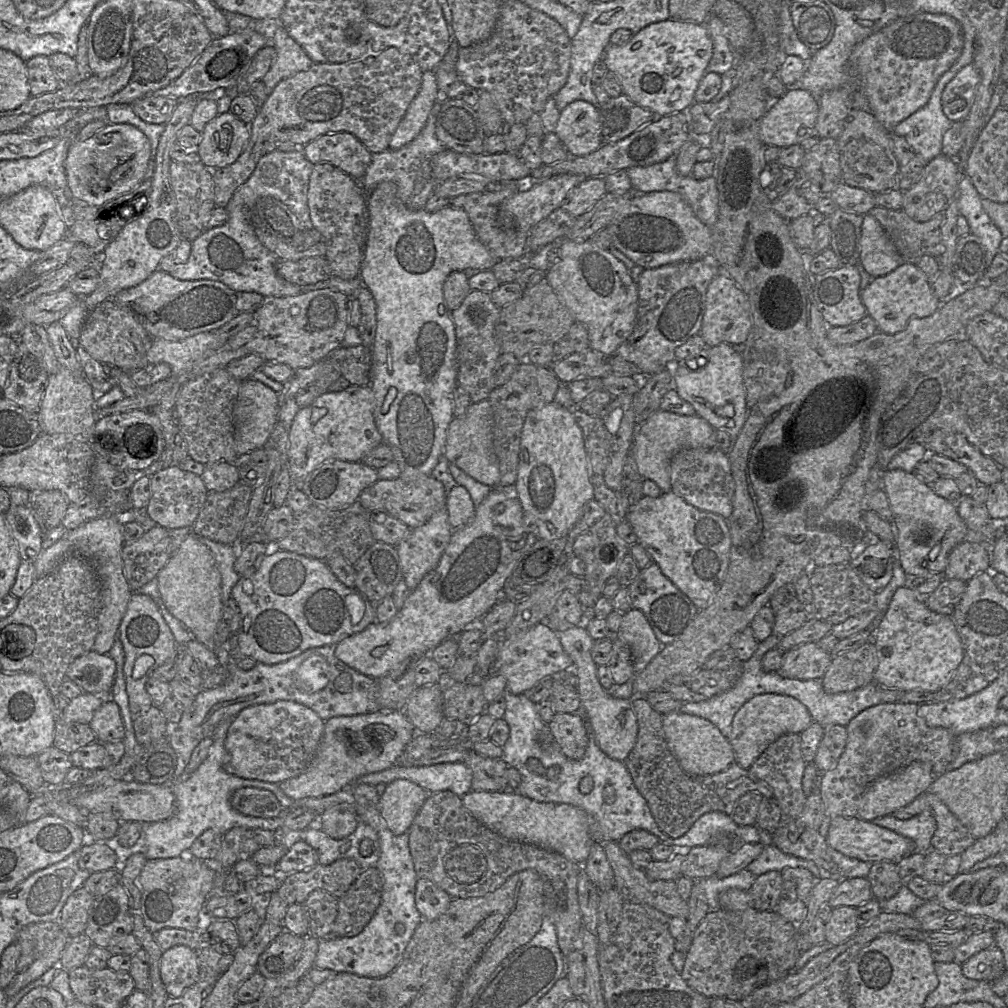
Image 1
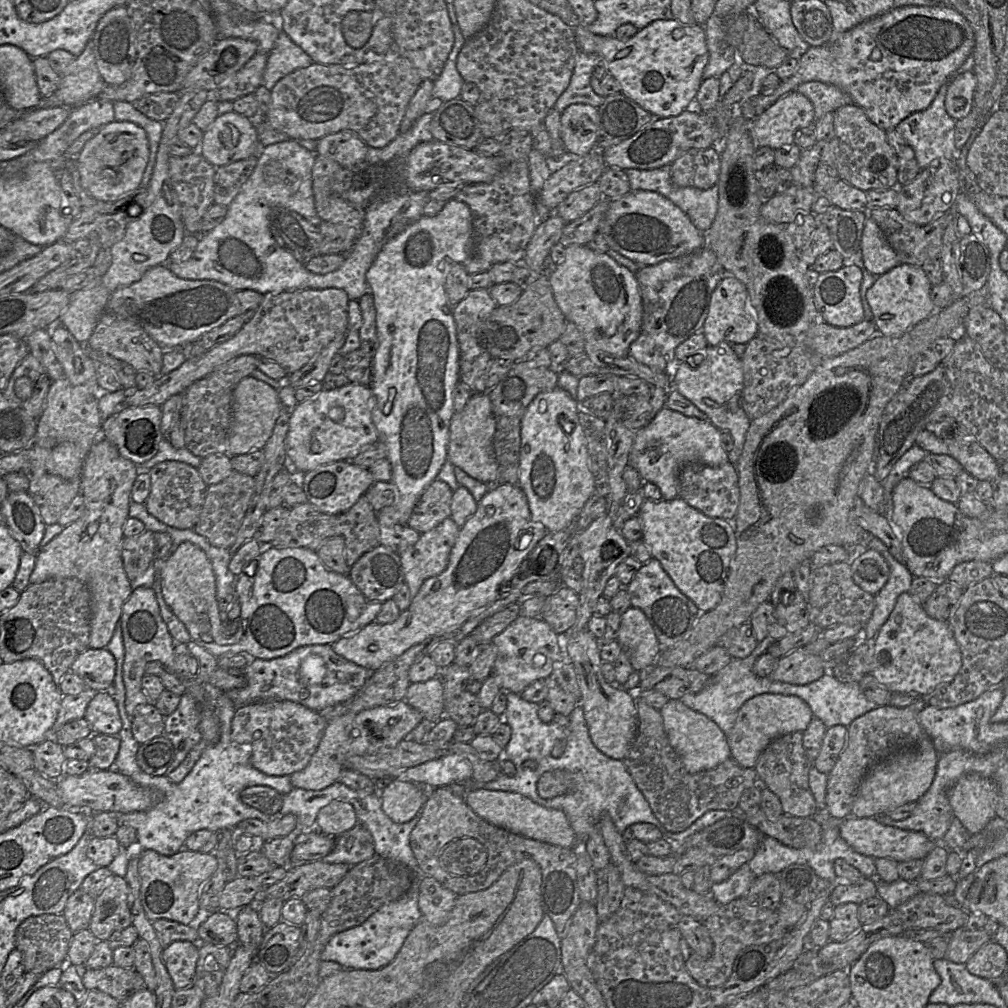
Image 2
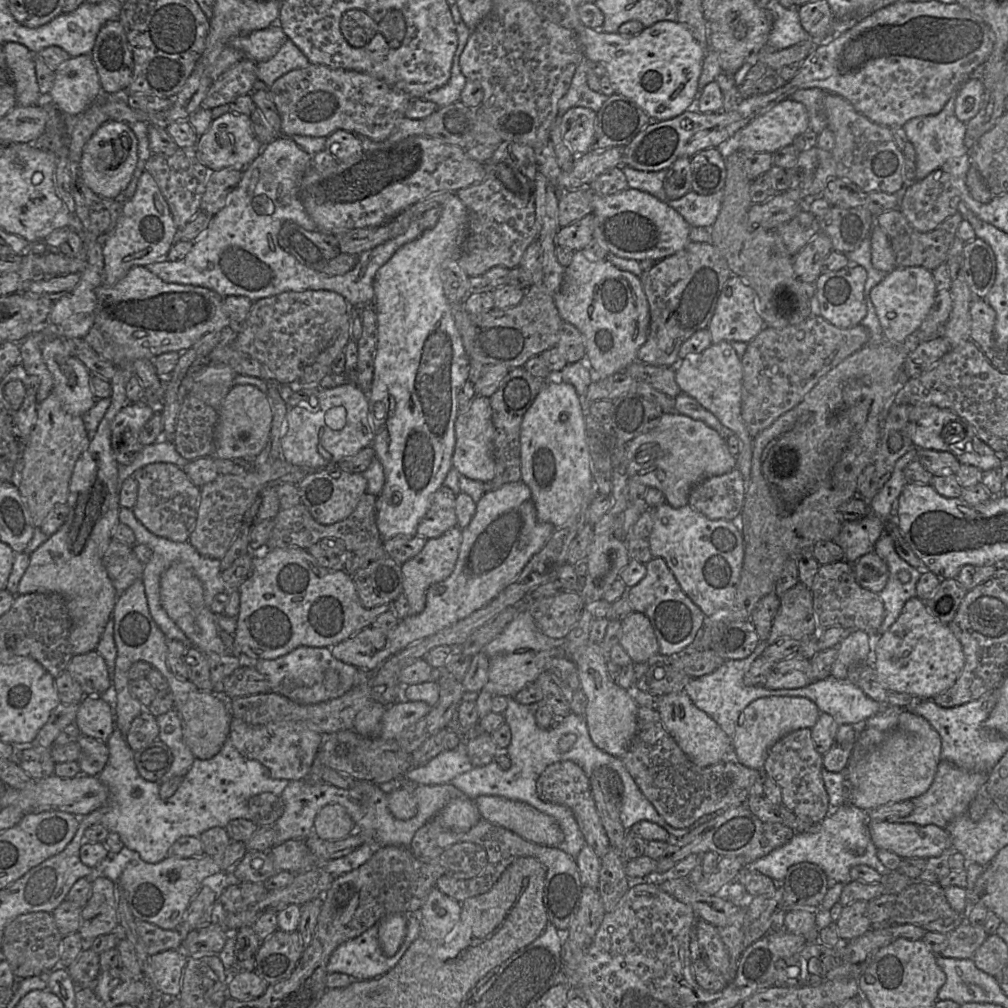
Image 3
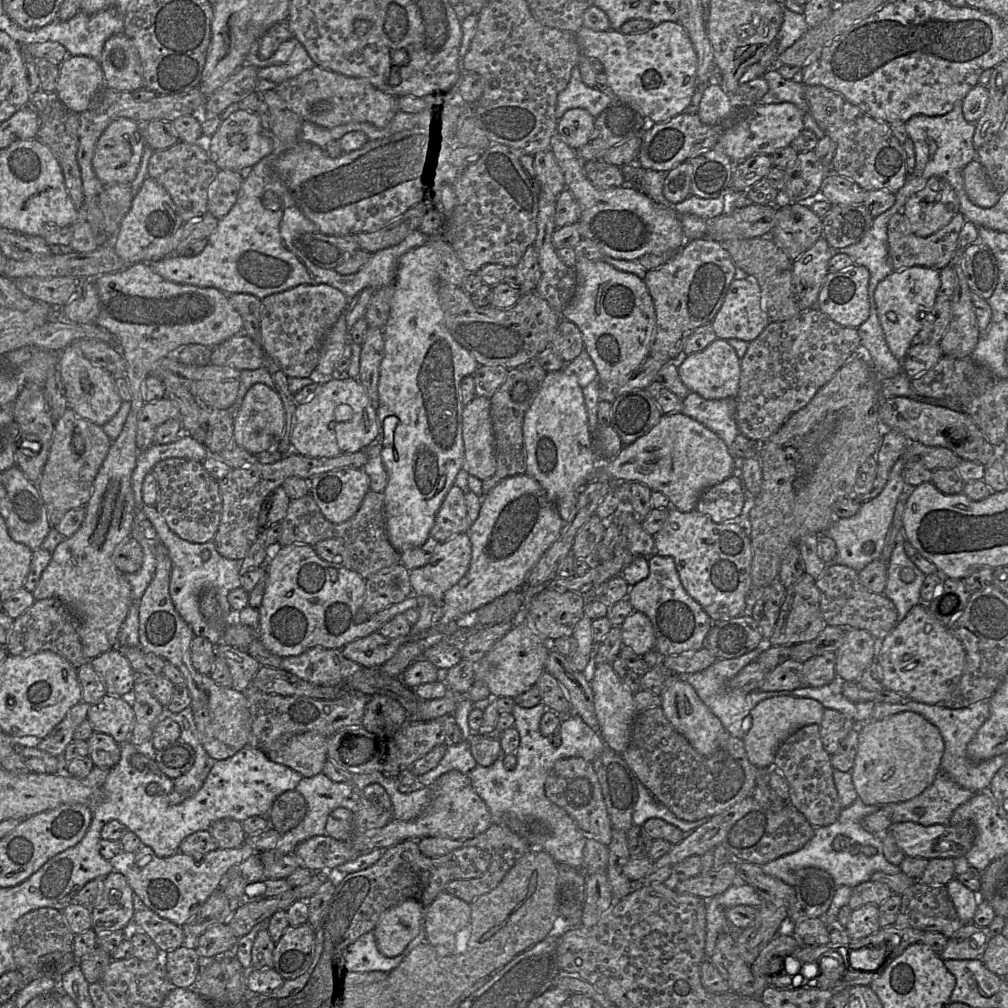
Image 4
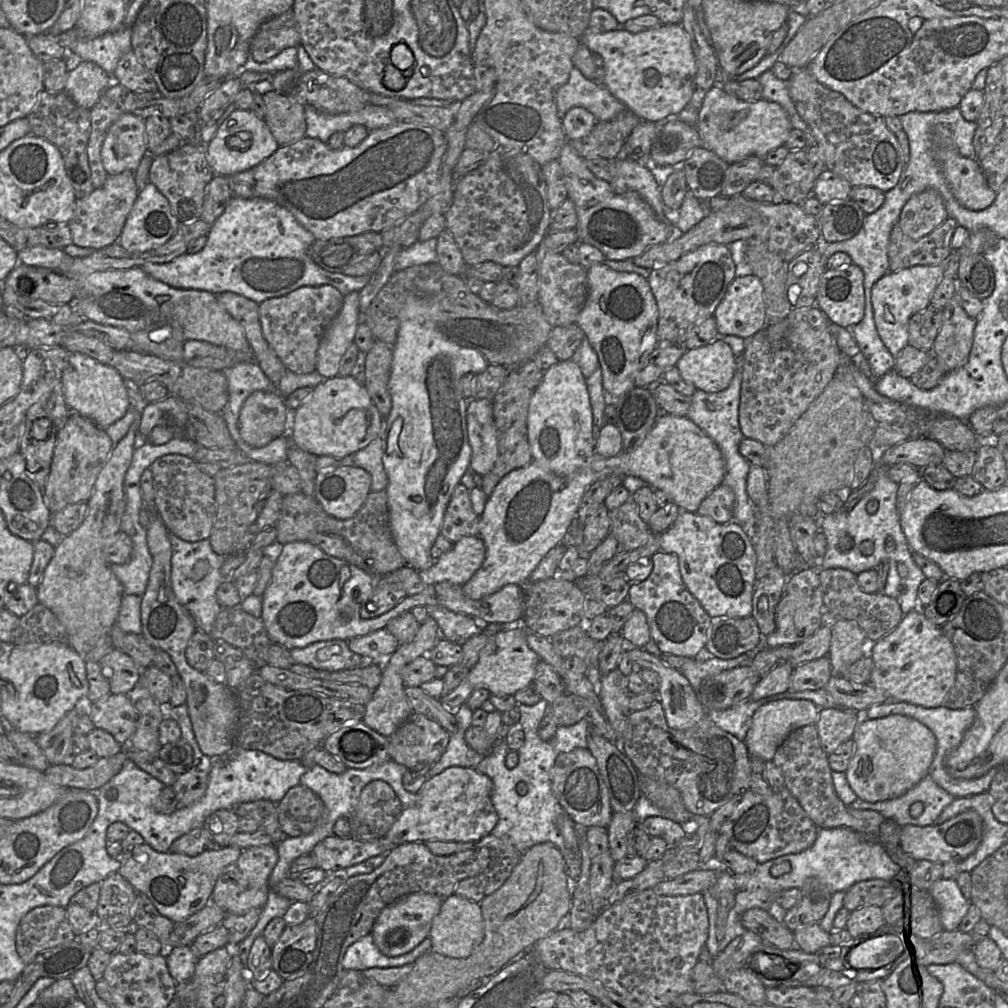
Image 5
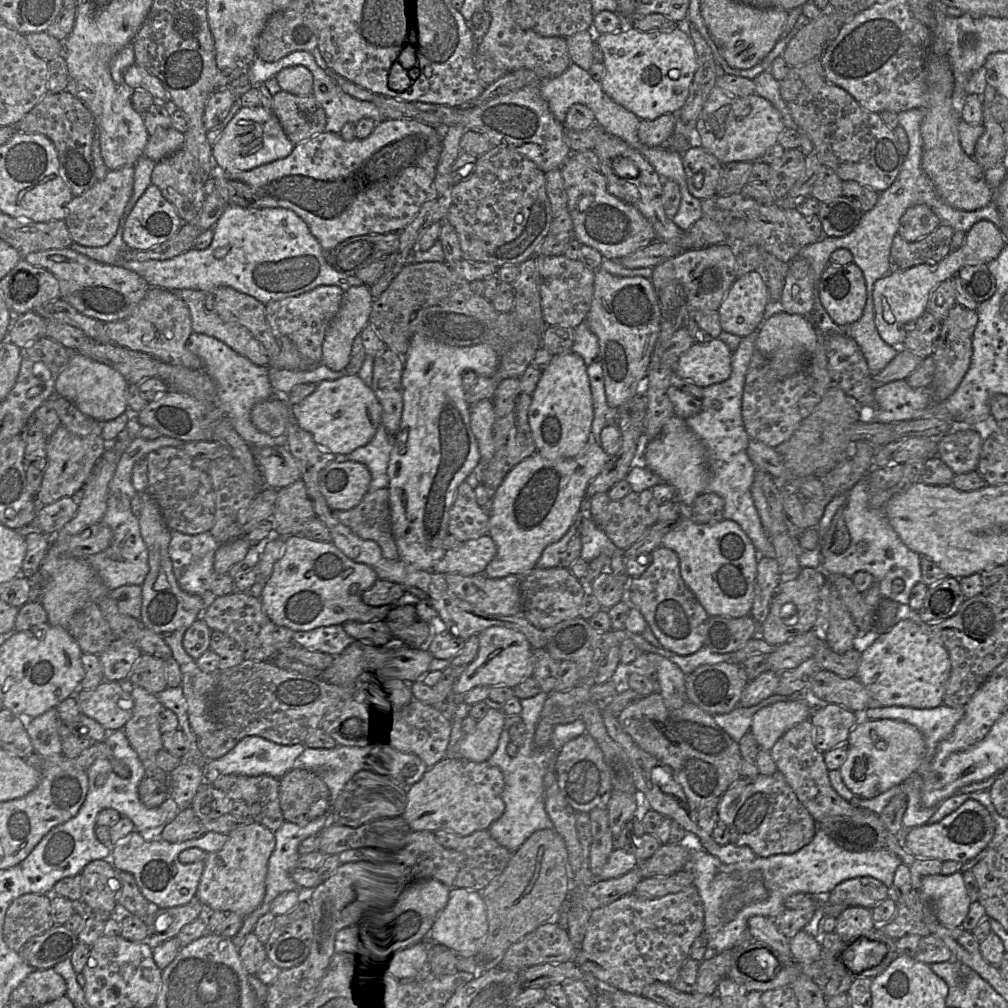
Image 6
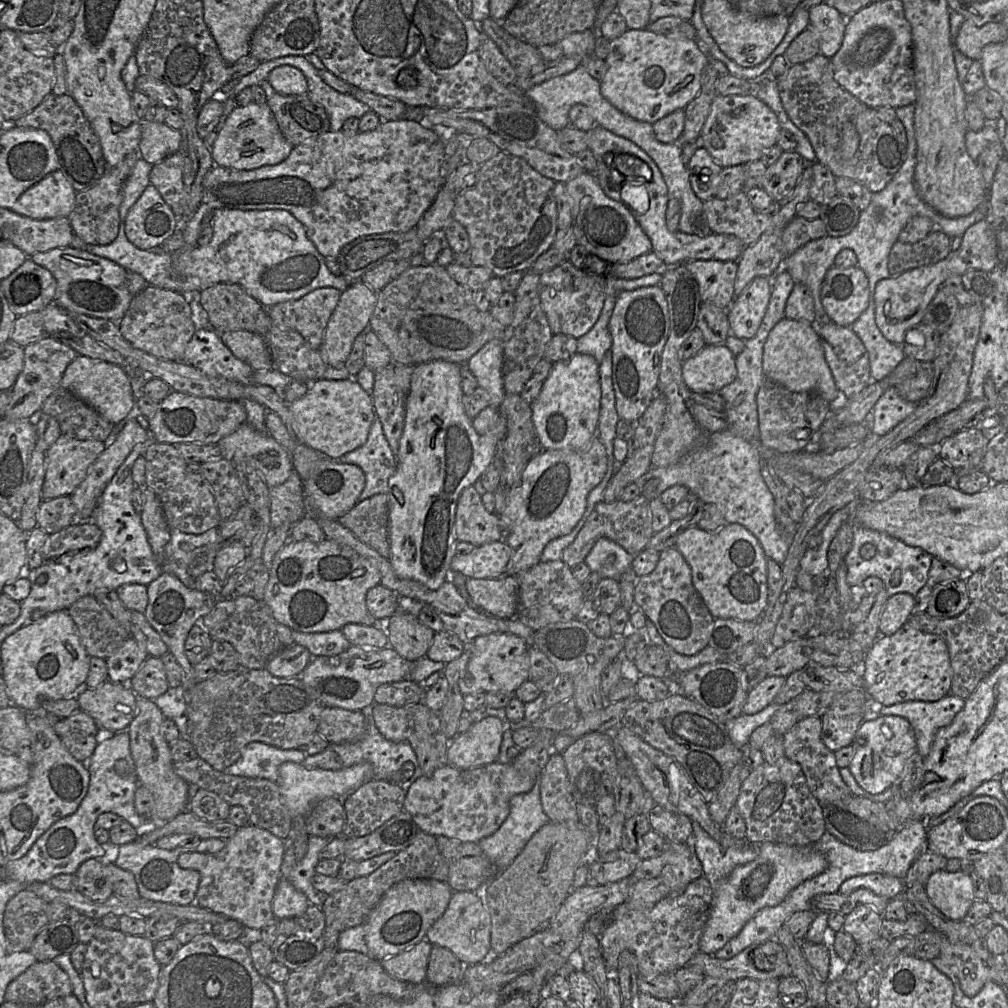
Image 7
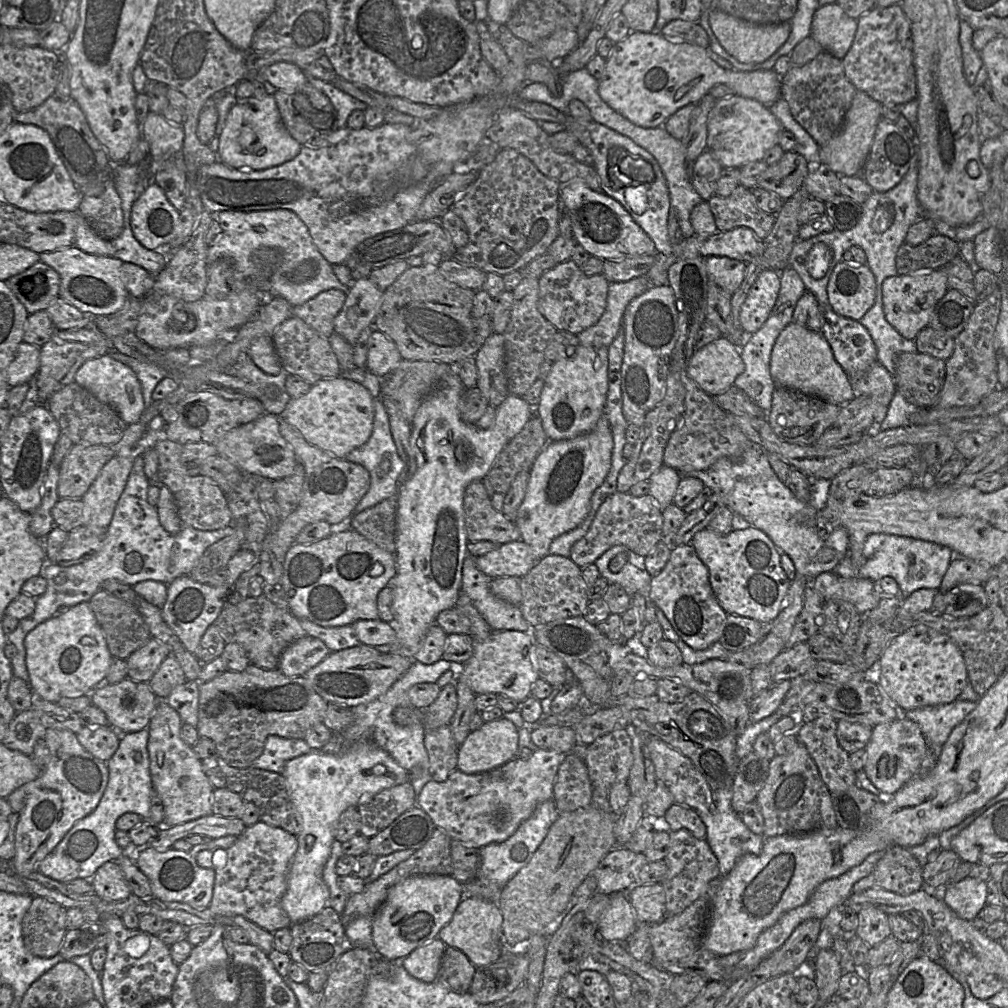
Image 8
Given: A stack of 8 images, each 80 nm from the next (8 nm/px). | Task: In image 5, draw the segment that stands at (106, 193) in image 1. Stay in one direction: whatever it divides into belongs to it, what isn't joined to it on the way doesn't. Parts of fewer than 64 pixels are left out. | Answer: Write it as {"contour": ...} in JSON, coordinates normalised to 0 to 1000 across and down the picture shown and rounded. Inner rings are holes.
{"contour":[[[121,113],[107,127],[100,145],[100,158],[107,174],[115,174],[128,169],[134,171],[142,155],[147,152],[144,118],[129,113]]]}

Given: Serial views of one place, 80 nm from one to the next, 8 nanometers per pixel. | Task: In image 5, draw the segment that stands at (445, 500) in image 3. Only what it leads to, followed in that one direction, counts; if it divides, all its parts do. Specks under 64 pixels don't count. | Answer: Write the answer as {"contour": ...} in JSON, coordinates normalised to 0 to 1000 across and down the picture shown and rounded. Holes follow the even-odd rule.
{"contour":[[[455,479],[441,506],[437,531],[448,538],[460,532],[475,532],[475,518],[476,512],[468,504],[466,486]]]}

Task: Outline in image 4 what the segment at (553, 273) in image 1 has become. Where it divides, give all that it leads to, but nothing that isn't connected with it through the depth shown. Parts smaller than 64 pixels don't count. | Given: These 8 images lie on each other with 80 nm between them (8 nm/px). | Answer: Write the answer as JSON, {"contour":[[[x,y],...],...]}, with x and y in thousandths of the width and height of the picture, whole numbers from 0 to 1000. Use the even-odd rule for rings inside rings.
{"contour":[[[573,255],[569,267],[571,289],[557,315],[568,319],[575,326],[597,387],[609,387],[618,382],[622,373],[645,352],[652,321],[649,300],[639,277],[613,268],[600,259]]]}

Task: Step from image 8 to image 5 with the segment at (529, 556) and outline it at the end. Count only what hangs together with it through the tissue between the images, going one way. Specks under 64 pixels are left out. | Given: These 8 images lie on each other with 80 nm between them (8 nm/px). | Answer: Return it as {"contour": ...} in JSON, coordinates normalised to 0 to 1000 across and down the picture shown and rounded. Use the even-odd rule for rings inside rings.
{"contour":[[[460,532],[452,537],[444,547],[438,549],[427,563],[416,566],[417,573],[422,579],[443,576],[458,581],[477,563],[481,550],[481,540],[476,532]]]}

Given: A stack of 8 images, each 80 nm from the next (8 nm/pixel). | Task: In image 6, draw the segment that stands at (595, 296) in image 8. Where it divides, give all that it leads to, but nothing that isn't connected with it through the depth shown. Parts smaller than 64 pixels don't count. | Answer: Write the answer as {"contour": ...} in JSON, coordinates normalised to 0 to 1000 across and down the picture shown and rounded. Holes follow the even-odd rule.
{"contour":[[[561,253],[531,254],[539,313],[544,323],[570,326],[579,320],[589,294],[590,270]]]}

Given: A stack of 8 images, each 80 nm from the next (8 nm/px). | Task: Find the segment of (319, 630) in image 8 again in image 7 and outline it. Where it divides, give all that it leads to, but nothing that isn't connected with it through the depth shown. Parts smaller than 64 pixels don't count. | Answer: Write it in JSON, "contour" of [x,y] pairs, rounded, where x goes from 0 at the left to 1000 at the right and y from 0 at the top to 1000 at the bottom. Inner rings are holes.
{"contour":[[[338,624],[313,628],[290,625],[290,633],[292,638],[303,642],[310,652],[335,650],[348,641]]]}

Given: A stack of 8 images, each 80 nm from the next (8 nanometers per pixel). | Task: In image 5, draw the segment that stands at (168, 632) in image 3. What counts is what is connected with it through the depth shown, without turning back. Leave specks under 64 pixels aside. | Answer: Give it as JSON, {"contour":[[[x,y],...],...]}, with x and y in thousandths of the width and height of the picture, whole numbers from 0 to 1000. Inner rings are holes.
{"contour":[[[172,529],[168,530],[171,551],[171,584],[179,600],[181,600],[192,613],[194,625],[209,629],[211,619],[217,610],[220,601],[217,599],[214,586],[224,575],[219,569],[219,563],[223,553],[214,550],[206,535],[195,538],[186,538]],[[197,557],[204,557],[207,562],[205,569],[196,576],[191,575],[193,561]]]}

